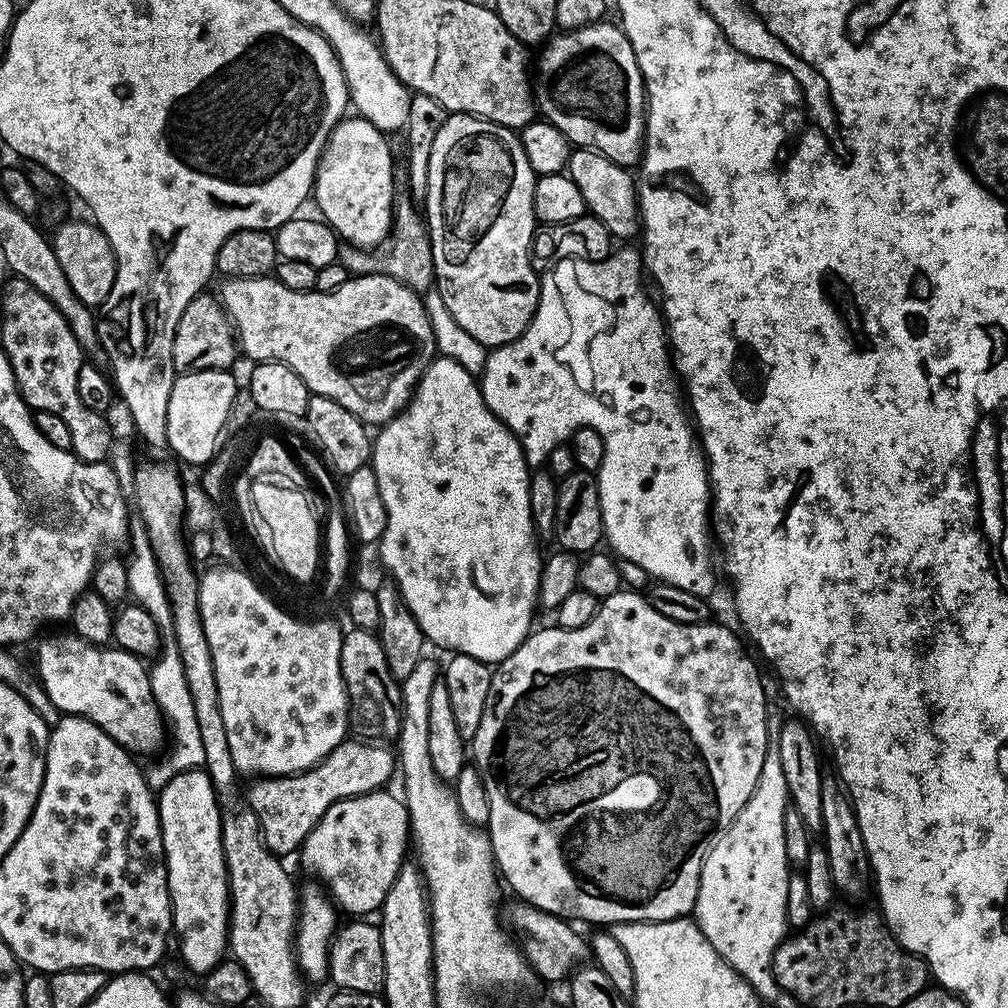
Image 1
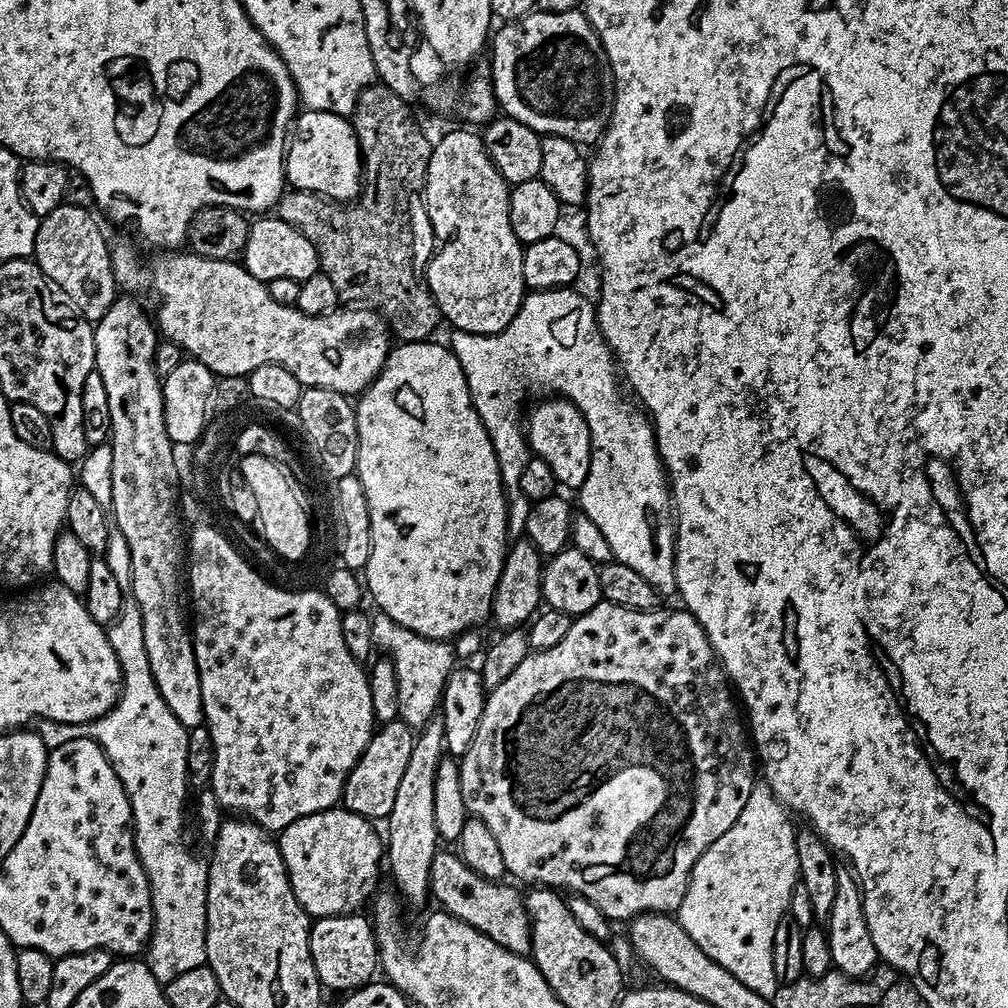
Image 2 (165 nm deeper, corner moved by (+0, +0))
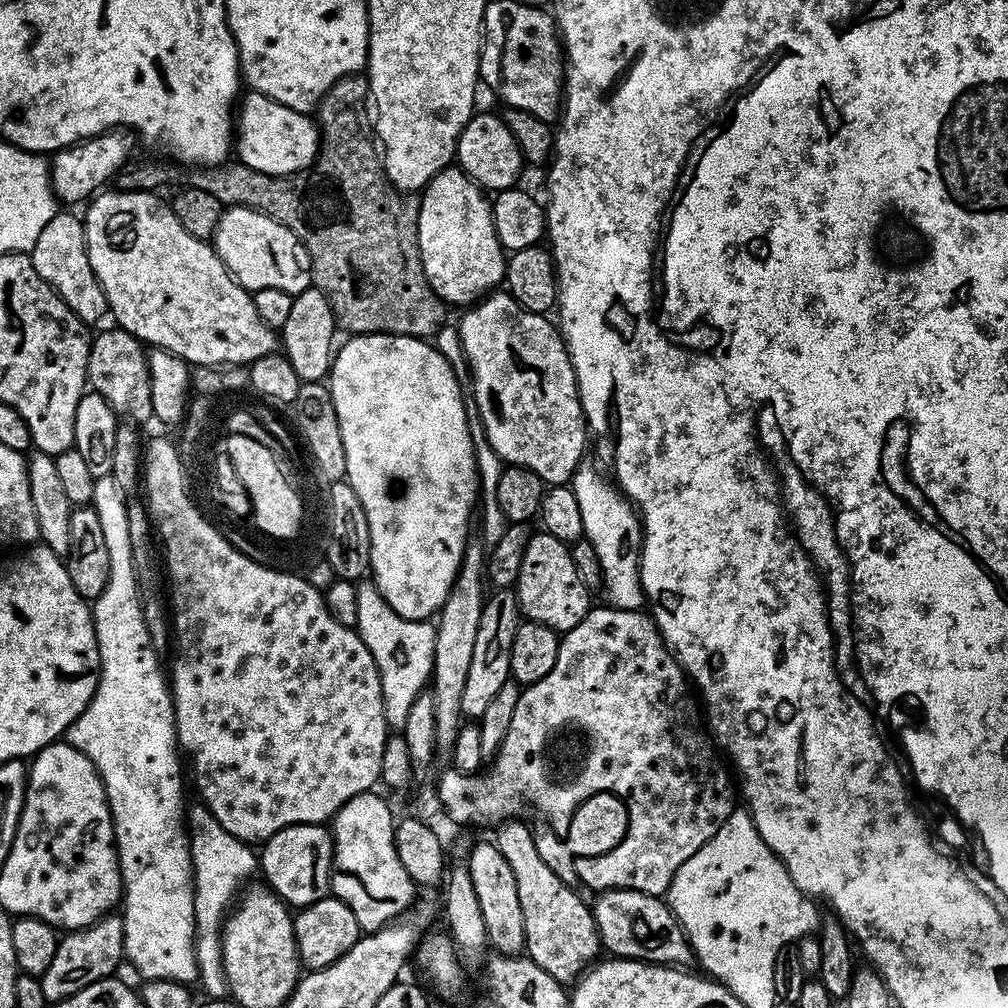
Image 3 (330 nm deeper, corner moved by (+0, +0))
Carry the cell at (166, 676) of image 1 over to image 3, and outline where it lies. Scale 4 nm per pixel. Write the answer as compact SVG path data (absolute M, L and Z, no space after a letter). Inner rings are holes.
M111 474L97 476L94 486L94 498L91 508L98 514L98 522L102 526L102 535L106 541L106 550L110 550L110 582L106 582L106 590L91 605L92 621L96 631L96 641L100 651L100 681L92 700L86 706L86 710L68 727L66 733L67 743L73 744L98 770L100 780L104 783L104 790L108 793L108 809L112 815L112 833L116 835L116 854L120 857L120 882L122 885L122 915L124 917L124 960L132 963L144 980L173 980L179 984L191 985L200 975L198 962L196 961L196 923L194 922L194 878L192 877L192 845L190 833L186 827L186 799L184 800L184 784L180 781L181 753L176 742L176 712L172 708L172 694L166 683L166 676L160 673L160 660L157 649L152 646L152 636L148 633L146 618L144 617L144 604L140 600L140 584L132 543L130 542L130 524L128 522L129 503L124 502L125 489L114 482Z

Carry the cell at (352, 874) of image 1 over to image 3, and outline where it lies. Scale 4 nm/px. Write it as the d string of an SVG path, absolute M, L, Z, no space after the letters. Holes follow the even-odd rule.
M295 824L286 826L278 830L268 840L263 841L261 851L258 856L258 868L266 879L267 887L271 888L285 904L293 909L305 908L308 904L313 904L325 899L330 892L330 877L332 874L332 834L324 824Z

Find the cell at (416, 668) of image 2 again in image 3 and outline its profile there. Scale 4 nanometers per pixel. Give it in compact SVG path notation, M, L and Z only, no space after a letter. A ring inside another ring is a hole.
M364 583L356 584L358 622L355 629L378 666L384 695L384 717L388 720L389 729L400 730L408 721L414 698L425 691L432 675L436 626L428 620L402 618L384 601L375 583Z

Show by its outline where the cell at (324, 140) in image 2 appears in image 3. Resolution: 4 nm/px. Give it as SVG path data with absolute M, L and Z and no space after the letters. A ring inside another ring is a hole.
M249 91L247 95L239 101L238 115L234 120L234 152L235 155L240 155L237 156L239 163L271 176L293 176L295 172L302 172L310 167L320 150L320 130L317 121L311 115L290 110L290 106L274 102L261 92Z

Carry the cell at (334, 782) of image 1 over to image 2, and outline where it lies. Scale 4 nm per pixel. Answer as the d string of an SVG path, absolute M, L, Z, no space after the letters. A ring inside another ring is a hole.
M399 718L388 724L380 724L375 729L360 756L360 761L350 770L348 780L344 783L342 797L343 807L359 816L367 816L373 822L383 821L394 810L394 798L406 770L406 762L410 762L410 750L414 739L414 729L406 721Z

